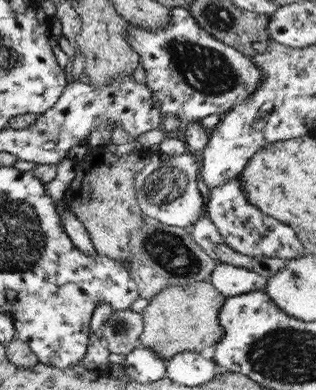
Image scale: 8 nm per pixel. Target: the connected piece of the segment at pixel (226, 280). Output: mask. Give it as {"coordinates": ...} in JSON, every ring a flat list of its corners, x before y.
{"coordinates":[[218,263,210,276,210,282,220,294,231,297,264,290,267,278,242,267]]}

